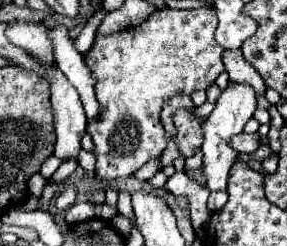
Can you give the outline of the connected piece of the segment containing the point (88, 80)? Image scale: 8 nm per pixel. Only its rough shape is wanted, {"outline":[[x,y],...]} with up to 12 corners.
{"outline":[[68,27],[50,29],[54,67],[78,89],[88,121],[100,115],[96,79]]}

